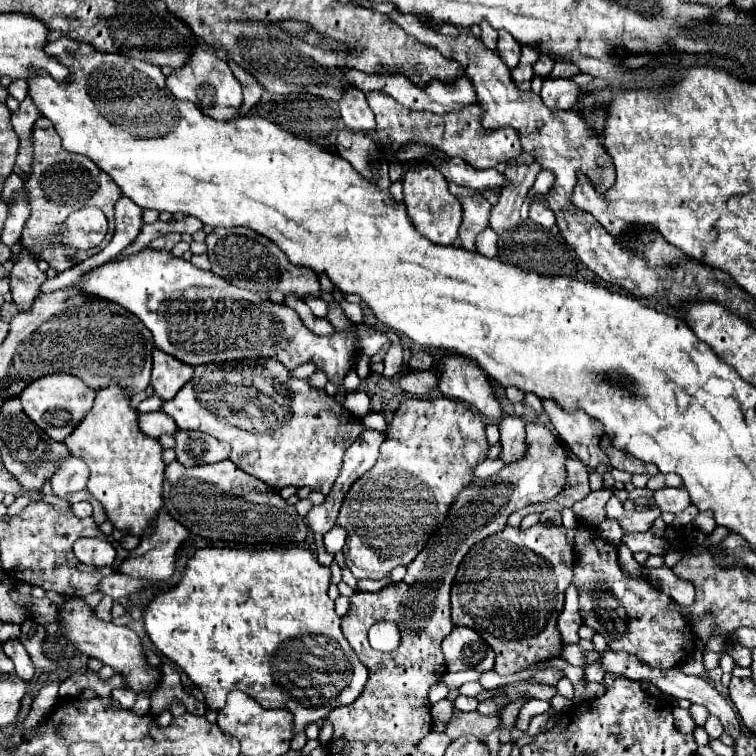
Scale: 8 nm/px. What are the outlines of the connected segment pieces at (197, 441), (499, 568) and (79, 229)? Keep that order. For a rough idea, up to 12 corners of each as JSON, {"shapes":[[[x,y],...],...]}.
{"shapes":[[[178,430],[184,466],[222,462],[230,446],[204,432]],[[564,526],[472,546],[450,594],[498,674],[560,656]],[[96,208],[68,216],[66,246],[88,250],[106,236],[106,216]]]}

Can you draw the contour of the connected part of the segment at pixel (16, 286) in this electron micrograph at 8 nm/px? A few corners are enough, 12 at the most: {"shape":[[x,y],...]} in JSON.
{"shape":[[22,246],[10,276],[18,310],[32,306],[46,274]]}

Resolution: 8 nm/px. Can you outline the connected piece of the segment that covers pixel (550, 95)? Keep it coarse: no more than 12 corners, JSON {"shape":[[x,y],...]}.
{"shape":[[546,78],[540,98],[550,110],[570,110],[576,82]]}

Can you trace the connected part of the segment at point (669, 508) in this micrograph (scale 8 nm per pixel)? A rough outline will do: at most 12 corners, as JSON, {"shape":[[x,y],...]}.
{"shape":[[660,488],[652,500],[674,514],[690,506],[684,488]]}

